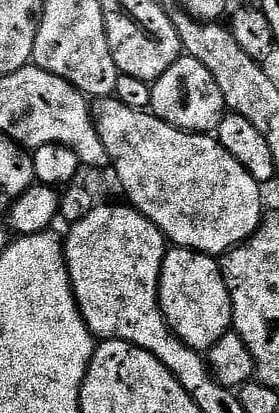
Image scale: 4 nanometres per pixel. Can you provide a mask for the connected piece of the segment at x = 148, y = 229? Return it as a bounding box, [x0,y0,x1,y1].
[64,203,202,375]

